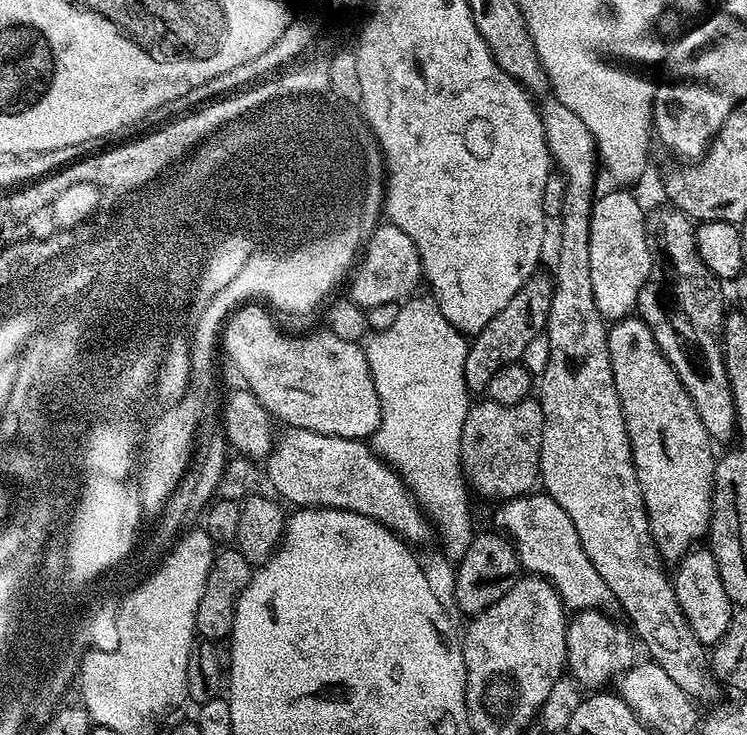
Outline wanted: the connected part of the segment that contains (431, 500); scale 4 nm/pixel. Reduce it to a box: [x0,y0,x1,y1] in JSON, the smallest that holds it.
[363,295,474,562]

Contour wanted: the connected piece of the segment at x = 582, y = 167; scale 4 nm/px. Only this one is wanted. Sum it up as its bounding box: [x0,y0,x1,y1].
[538,98,722,702]

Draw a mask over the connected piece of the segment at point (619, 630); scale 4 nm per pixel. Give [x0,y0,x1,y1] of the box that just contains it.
[566,608,638,690]

